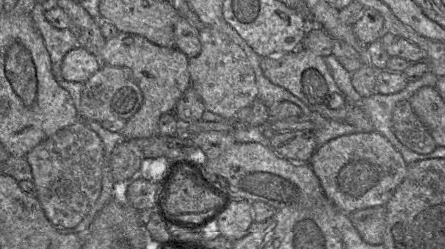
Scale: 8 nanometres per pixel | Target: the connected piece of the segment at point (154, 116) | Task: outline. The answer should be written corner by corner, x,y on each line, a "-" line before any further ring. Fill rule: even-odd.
119,32
106,40
100,60
103,65
128,71
143,93
141,108
127,120
123,130
125,139
148,138
158,134
161,116
173,112
183,93
190,87
189,58
177,48
161,47
140,35

